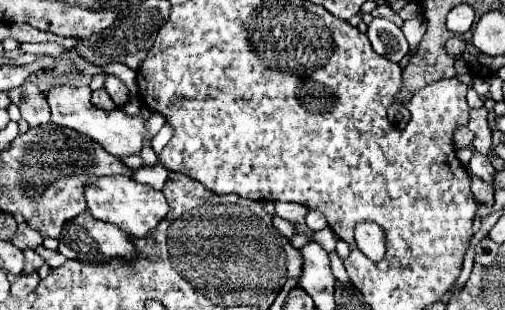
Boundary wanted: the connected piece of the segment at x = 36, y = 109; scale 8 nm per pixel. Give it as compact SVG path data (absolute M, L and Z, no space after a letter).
M28 79L20 87L22 87L22 103L18 103L18 107L20 107L22 119L26 119L30 127L46 125L50 121L50 109L44 93Z

